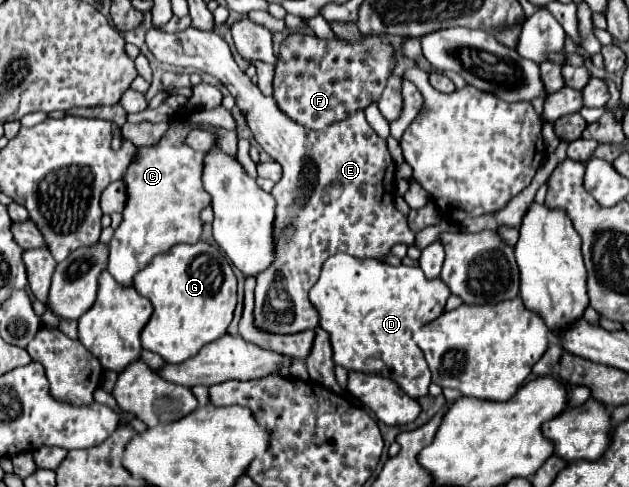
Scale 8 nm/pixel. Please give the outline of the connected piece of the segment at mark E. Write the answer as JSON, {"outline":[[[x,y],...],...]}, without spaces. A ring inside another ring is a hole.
{"outline":[[[189,27],[189,29],[181,31],[181,33],[165,33],[165,31],[159,31],[159,29],[151,29],[151,31],[147,33],[147,45],[149,45],[149,51],[151,51],[161,63],[177,65],[177,67],[189,67],[189,69],[195,69],[195,71],[201,69],[201,71],[205,71],[205,73],[217,77],[217,79],[229,89],[229,93],[235,97],[237,107],[245,113],[247,125],[249,125],[249,129],[251,129],[255,141],[261,145],[262,149],[265,149],[265,151],[271,155],[271,159],[275,159],[275,161],[283,167],[283,177],[281,177],[281,181],[279,181],[279,183],[273,187],[273,191],[271,191],[271,195],[273,195],[275,201],[277,201],[277,207],[275,207],[275,221],[273,221],[273,253],[275,253],[275,259],[273,259],[273,263],[271,263],[265,271],[261,271],[261,273],[257,275],[257,287],[255,287],[255,311],[253,311],[253,319],[255,319],[255,327],[257,327],[257,329],[261,329],[261,331],[265,331],[265,333],[273,333],[273,335],[291,335],[291,333],[299,333],[299,331],[307,331],[307,329],[315,329],[315,327],[317,327],[319,315],[317,315],[313,303],[309,301],[309,289],[317,283],[321,265],[323,265],[323,261],[325,261],[329,255],[335,255],[335,253],[343,251],[343,253],[349,253],[349,255],[353,255],[353,257],[375,257],[375,259],[383,259],[383,255],[387,255],[389,249],[391,249],[395,243],[415,243],[415,233],[409,229],[407,217],[405,217],[403,213],[399,213],[399,211],[395,209],[395,203],[393,203],[393,199],[395,199],[395,187],[393,187],[393,185],[395,185],[395,163],[393,163],[393,159],[391,159],[391,153],[387,151],[385,139],[381,139],[381,137],[371,129],[371,125],[365,121],[363,111],[355,111],[351,117],[347,117],[347,119],[343,119],[343,121],[337,121],[337,123],[331,123],[331,125],[329,125],[327,129],[323,129],[323,131],[313,131],[313,129],[307,129],[307,127],[299,125],[299,123],[293,121],[289,115],[285,115],[285,113],[279,109],[279,105],[275,103],[273,97],[261,95],[259,87],[257,87],[255,83],[251,83],[251,79],[237,67],[237,63],[235,63],[235,59],[233,59],[233,55],[231,55],[229,45],[227,45],[217,33],[213,33],[213,31],[207,31],[207,33],[205,33],[205,31],[197,31],[197,29],[193,29],[193,27]],[[283,291],[285,291],[287,297],[293,301],[293,309],[291,309],[291,311],[285,311]]]}

